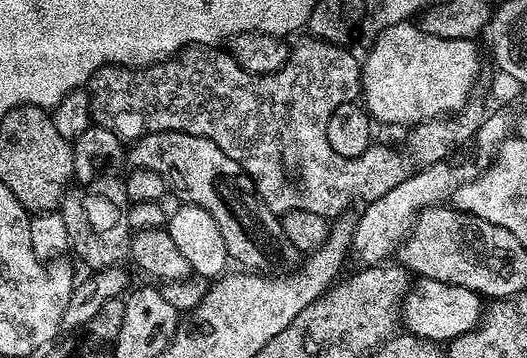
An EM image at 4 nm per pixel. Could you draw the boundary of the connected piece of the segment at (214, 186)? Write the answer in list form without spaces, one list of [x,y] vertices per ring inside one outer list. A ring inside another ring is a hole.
[[[153,132],[132,141],[127,148],[127,160],[134,169],[146,168],[154,171],[165,180],[168,191],[181,201],[182,204],[194,204],[211,214],[215,226],[219,226],[219,234],[223,234],[223,242],[229,251],[229,259],[235,265],[254,274],[285,274],[296,269],[299,264],[297,247],[289,241],[283,230],[278,213],[272,212],[257,194],[253,179],[215,142],[202,136],[191,136],[186,132]]]

